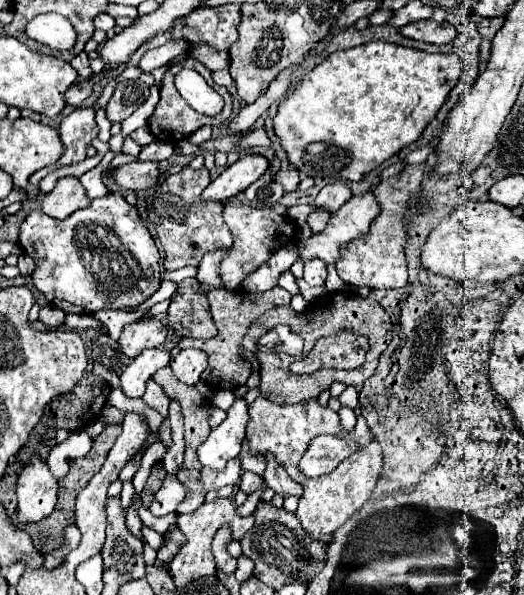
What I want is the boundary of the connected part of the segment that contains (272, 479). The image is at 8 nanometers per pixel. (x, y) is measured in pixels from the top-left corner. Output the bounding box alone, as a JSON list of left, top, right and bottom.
[263,452,303,498]

